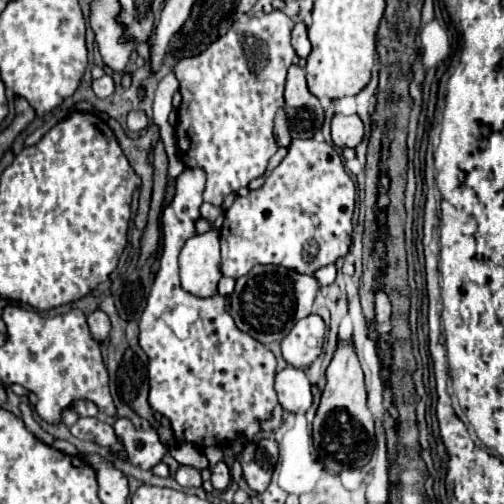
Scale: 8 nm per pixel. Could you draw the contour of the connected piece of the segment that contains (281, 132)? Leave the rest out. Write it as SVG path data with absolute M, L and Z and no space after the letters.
M280 108L276 112L276 120L274 120L274 136L276 136L276 142L278 146L288 146L290 144L290 132L288 132L288 124L286 124L286 114L284 110Z

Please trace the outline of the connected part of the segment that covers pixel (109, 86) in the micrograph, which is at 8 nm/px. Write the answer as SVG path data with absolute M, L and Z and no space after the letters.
M102 76L102 78L98 78L98 80L92 82L92 90L94 90L94 94L98 98L108 98L114 92L114 82L112 82L110 76Z

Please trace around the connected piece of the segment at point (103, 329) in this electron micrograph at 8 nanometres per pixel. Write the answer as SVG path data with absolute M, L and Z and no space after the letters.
M96 310L88 316L88 326L90 326L90 332L92 332L92 338L96 342L102 342L108 338L110 334L110 318L102 312L102 310Z

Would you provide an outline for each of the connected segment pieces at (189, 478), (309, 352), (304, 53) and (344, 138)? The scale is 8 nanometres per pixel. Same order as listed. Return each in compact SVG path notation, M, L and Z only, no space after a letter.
M180 466L176 470L176 476L174 480L180 484L180 486L202 486L202 478L200 478L200 472L192 466Z
M310 314L298 320L280 344L286 364L294 368L308 368L322 352L324 332L326 324L318 314Z
M298 22L292 30L292 46L296 50L296 54L300 58L308 58L310 54L310 40L308 40L308 32L306 32L306 26L304 22Z
M336 114L332 118L332 140L338 148L356 148L364 136L364 124L358 116Z

